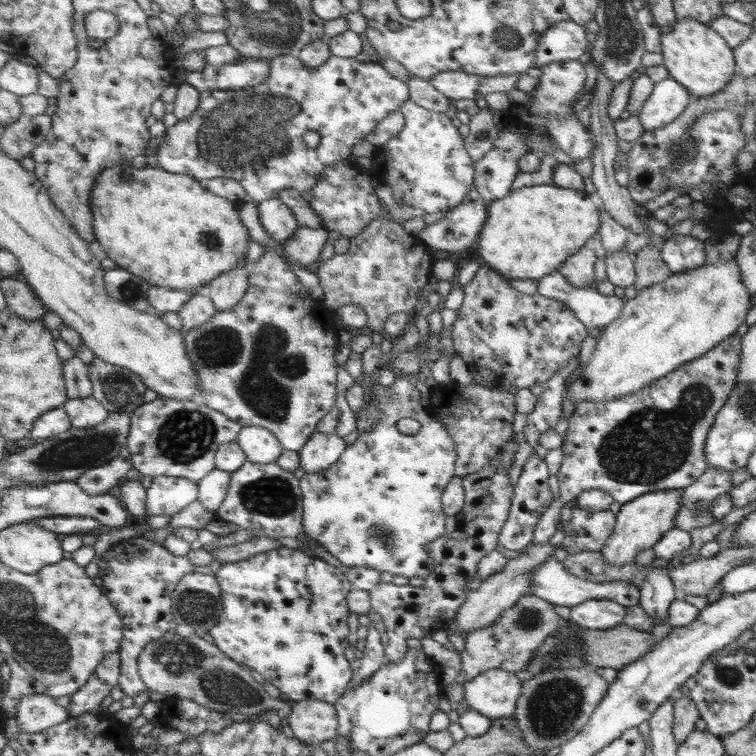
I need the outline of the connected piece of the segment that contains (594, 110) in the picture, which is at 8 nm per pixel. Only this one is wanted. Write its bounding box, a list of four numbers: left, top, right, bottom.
[587,73,645,234]

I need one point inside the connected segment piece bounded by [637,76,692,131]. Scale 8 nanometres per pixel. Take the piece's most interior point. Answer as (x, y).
(668, 98)

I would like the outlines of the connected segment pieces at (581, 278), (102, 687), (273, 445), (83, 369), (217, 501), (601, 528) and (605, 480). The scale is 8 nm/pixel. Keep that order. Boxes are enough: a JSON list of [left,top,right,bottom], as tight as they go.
[[558,244,595,288],[70,676,111,717],[237,427,285,464],[63,356,94,399],[199,468,232,516],[566,505,617,551],[534,336,740,543]]

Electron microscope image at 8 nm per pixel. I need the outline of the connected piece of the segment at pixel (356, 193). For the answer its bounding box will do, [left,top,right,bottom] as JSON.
[309,99,476,240]

